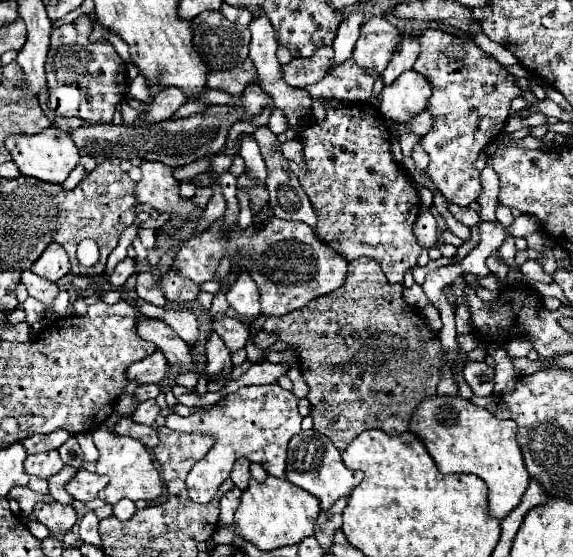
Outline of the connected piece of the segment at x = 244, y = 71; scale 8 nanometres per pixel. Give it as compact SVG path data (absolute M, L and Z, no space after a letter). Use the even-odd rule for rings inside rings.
M249 58L234 69L210 71L208 73L208 87L210 89L220 89L220 91L226 91L226 93L232 93L232 95L242 95L246 85L252 83L252 81L258 83L254 65Z

